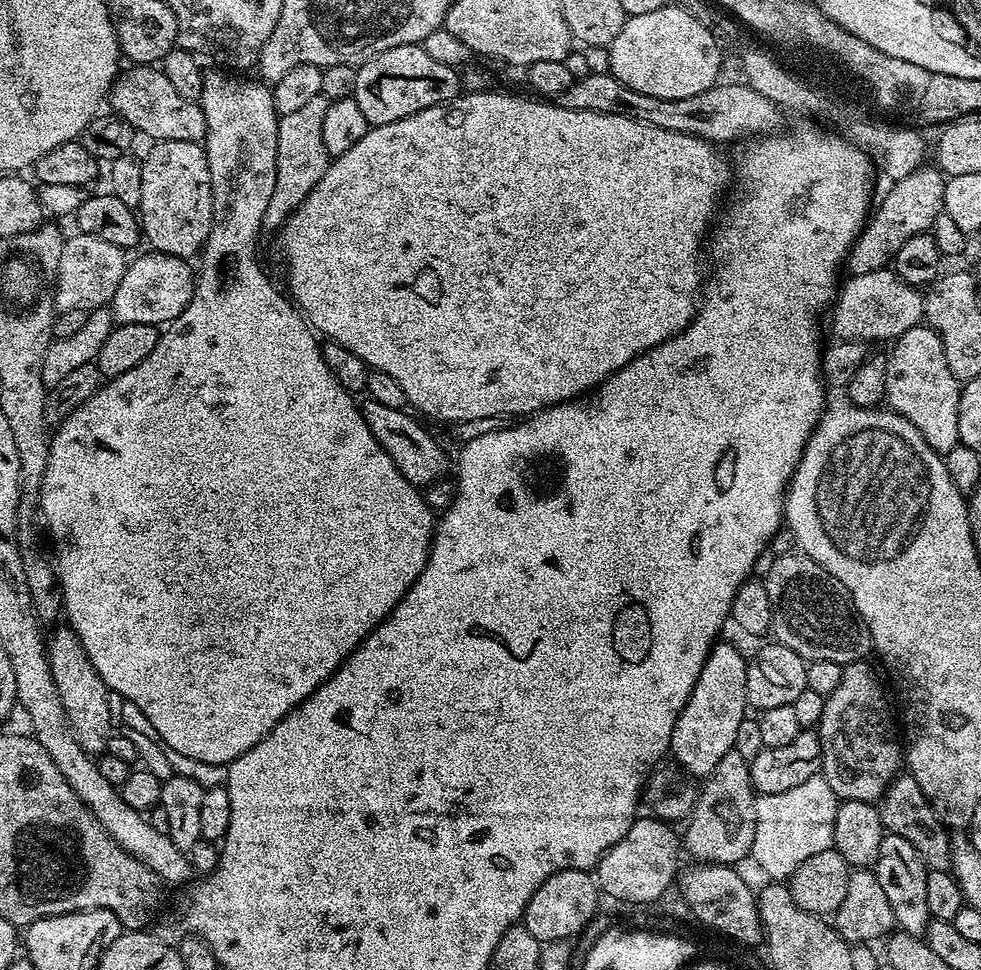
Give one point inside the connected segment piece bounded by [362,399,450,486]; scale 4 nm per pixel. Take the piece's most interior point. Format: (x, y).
(420, 458)

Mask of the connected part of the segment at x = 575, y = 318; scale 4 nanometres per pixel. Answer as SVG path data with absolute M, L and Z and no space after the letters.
M464 92L459 98L450 100L446 104L435 104L418 114L410 114L401 120L395 120L389 124L378 124L369 127L368 133L346 154L335 157L329 163L326 174L310 190L308 197L288 215L279 229L280 252L288 259L288 288L291 299L300 309L305 320L312 325L313 329L321 337L327 338L331 343L346 346L346 350L354 350L362 362L366 362L369 369L390 374L390 378L396 379L406 390L406 398L411 407L416 407L417 413L425 412L436 420L473 420L474 418L490 418L491 416L507 416L509 418L527 418L543 408L550 408L554 404L562 404L577 399L581 394L595 389L604 379L618 371L622 366L650 351L654 346L676 336L686 327L698 311L698 293L702 288L702 276L700 280L700 243L705 243L710 232L710 225L717 215L716 203L720 200L720 192L729 191L730 188L730 164L724 161L724 156L719 152L715 143L707 140L699 140L697 136L690 134L674 134L674 130L662 130L658 126L650 126L646 122L638 122L634 118L622 118L618 114L598 114L586 110L570 110L560 107L556 102L545 102L540 98L527 100L524 96L511 96L508 92Z

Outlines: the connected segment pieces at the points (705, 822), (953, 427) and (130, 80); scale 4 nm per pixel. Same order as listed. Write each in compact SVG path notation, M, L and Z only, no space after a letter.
M736 751L728 752L714 766L712 773L703 781L699 789L696 805L686 821L688 833L682 840L688 852L697 861L705 864L739 865L739 860L748 860L754 846L756 829L757 791L750 778L750 761Z
M917 326L896 337L887 353L886 394L884 399L891 411L904 416L922 434L924 441L941 454L954 450L958 438L958 402L961 382L950 372L946 350L940 333L929 326Z
M132 66L127 70L121 71L112 84L112 91L108 93L106 100L110 105L111 111L115 115L121 116L137 133L145 132L149 136L149 141L173 140L174 142L200 142L206 134L206 114L202 110L199 102L190 98L182 98L178 90L170 83L170 78L156 66Z

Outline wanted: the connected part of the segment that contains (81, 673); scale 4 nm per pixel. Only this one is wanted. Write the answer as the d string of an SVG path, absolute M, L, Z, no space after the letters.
M56 626L51 632L47 637L46 647L52 681L54 686L58 686L58 698L62 698L62 710L66 710L66 718L70 722L74 738L78 746L82 746L82 750L89 754L103 753L108 747L109 736L114 732L112 704L108 701L110 689L104 684L98 670L94 670L94 662L90 662L75 630L67 626Z

